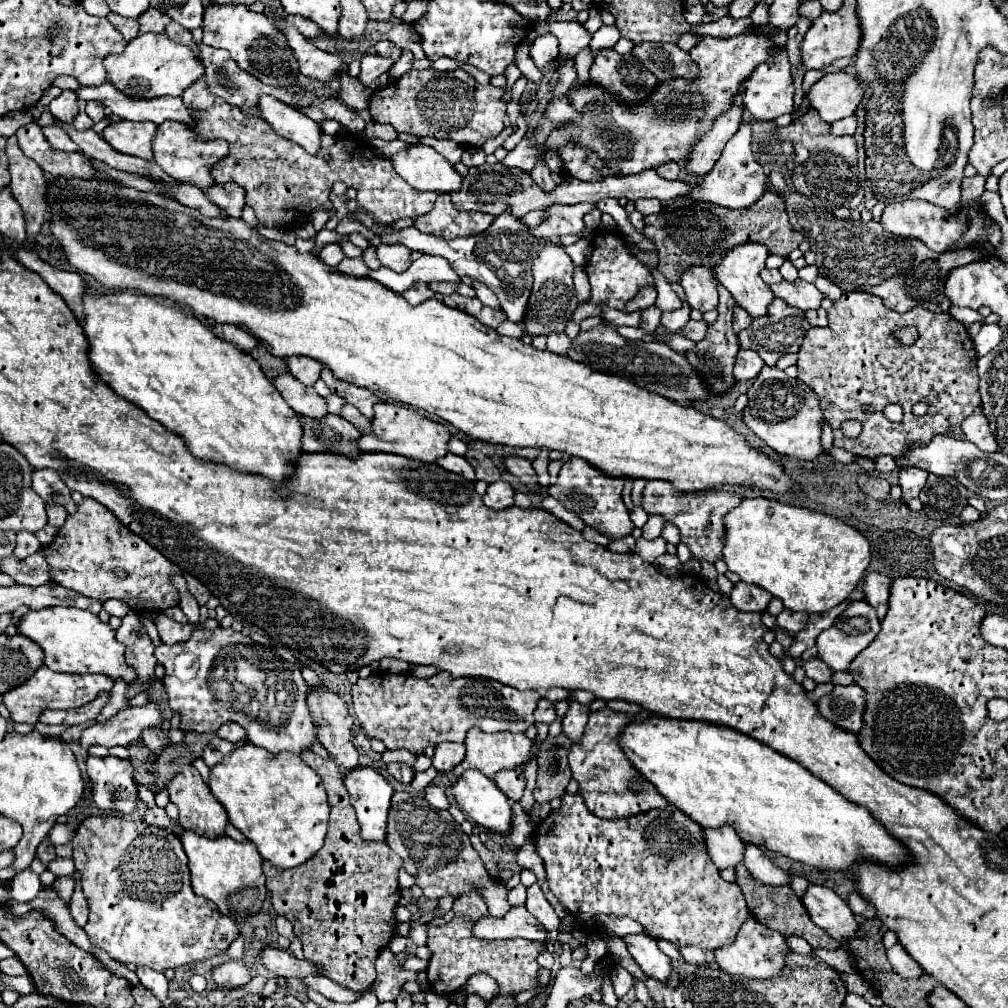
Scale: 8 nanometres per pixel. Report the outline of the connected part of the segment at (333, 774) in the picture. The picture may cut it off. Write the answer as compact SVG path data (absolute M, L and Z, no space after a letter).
M312 751L300 755L324 781L330 803L330 827L324 847L306 863L280 871L264 861L266 887L278 915L292 921L302 941L304 959L318 963L322 975L348 989L368 989L376 979L374 961L396 933L394 909L400 899L398 871L402 859L386 843L366 843L360 837L356 813L350 805L340 767Z

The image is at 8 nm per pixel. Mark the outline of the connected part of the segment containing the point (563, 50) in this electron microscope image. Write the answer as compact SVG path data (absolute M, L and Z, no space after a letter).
M546 21L546 23L536 23L536 33L538 37L544 33L552 33L558 41L560 41L560 55L554 61L554 69L558 69L558 63L562 63L564 59L574 59L578 55L578 51L582 51L584 47L588 47L590 43L590 33L578 23L556 23L556 21Z

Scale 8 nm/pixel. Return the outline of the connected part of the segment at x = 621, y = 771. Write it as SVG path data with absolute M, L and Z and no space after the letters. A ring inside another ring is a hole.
M600 709L590 713L586 731L578 743L572 743L572 749L568 753L572 777L580 785L580 795L586 803L586 807L602 817L602 819L620 819L620 817L630 817L638 813L646 813L650 809L664 809L668 801L658 793L656 787L650 785L650 781L636 771L636 767L626 759L622 753L618 739L624 731L626 725L634 721L646 721L652 713L642 709L636 715L628 713L616 713L612 709Z

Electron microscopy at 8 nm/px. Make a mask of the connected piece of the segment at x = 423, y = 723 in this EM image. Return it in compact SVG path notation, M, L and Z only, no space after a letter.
M372 673L366 679L358 679L352 685L352 703L354 713L370 739L380 739L386 749L406 749L414 755L422 755L428 745L438 745L442 741L456 741L462 743L466 739L466 733L470 727L480 727L486 733L496 731L512 731L512 733L524 733L526 727L534 725L532 713L536 709L540 693L538 691L518 691L512 687L506 687L498 681L490 679L474 679L474 677L462 677L456 679L450 673L438 673L430 679L418 679L410 673Z

